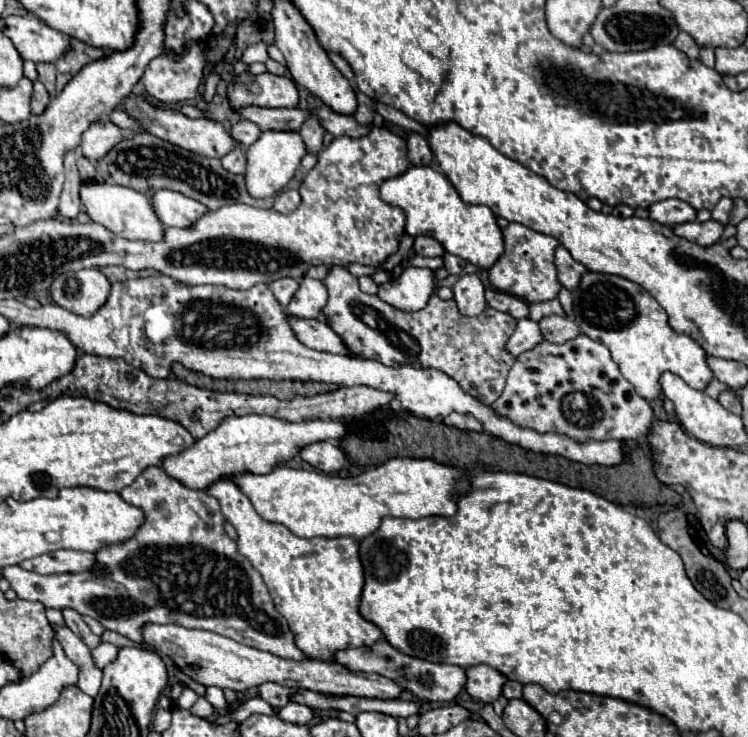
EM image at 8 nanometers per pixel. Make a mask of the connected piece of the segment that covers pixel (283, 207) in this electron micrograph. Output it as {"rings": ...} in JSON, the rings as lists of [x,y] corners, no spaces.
{"rings":[[[286,189],[276,197],[274,209],[280,213],[292,213],[300,205],[300,193],[298,189]]]}

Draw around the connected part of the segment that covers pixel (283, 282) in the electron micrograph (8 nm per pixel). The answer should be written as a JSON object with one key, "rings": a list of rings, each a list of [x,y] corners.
{"rings":[[[278,279],[278,281],[272,281],[270,283],[270,289],[274,293],[274,297],[278,299],[278,303],[282,307],[286,307],[290,303],[290,299],[294,297],[294,293],[298,291],[298,281],[296,279]]]}

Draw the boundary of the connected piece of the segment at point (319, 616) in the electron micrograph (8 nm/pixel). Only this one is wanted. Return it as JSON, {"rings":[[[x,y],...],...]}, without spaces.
{"rings":[[[230,477],[214,483],[206,491],[220,501],[224,517],[236,527],[238,551],[242,555],[246,555],[246,559],[262,575],[278,613],[288,621],[288,627],[294,633],[294,643],[302,653],[310,655],[312,659],[334,663],[334,655],[338,651],[350,649],[350,647],[372,647],[382,637],[380,629],[376,625],[372,625],[370,621],[366,621],[358,613],[360,593],[364,587],[364,573],[362,573],[362,565],[360,565],[360,557],[358,557],[358,543],[354,539],[346,539],[346,537],[300,539],[294,533],[290,533],[284,525],[266,523],[256,513],[256,509],[246,499],[246,495],[240,493],[240,489],[232,483]]]}

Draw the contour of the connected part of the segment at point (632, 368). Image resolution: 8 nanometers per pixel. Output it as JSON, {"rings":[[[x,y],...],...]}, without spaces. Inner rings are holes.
{"rings":[[[584,273],[574,297],[574,321],[584,335],[604,343],[612,361],[620,367],[620,373],[634,385],[636,393],[648,401],[662,395],[660,375],[670,371],[682,377],[690,387],[704,391],[714,379],[708,367],[708,353],[702,345],[686,333],[676,333],[668,325],[668,313],[664,307],[638,283],[632,283],[618,275]]]}

